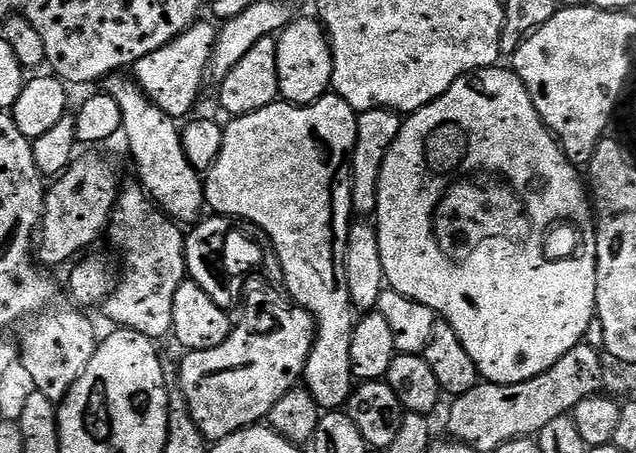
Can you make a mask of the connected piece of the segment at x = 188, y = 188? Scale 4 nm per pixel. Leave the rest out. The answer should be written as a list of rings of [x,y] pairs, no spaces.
[[[124,72],[112,73],[103,82],[103,92],[119,103],[123,138],[129,144],[133,165],[137,168],[136,180],[142,189],[159,206],[162,213],[182,227],[192,227],[202,220],[206,212],[205,183],[202,174],[187,163],[183,151],[178,118],[167,115],[142,91],[132,76]]]

